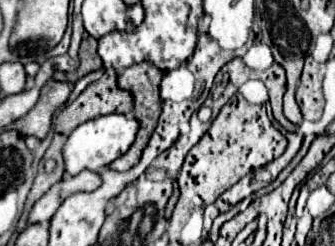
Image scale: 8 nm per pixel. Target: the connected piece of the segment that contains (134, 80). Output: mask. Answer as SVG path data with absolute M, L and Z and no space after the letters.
M141 62L141 64L135 64L135 66L129 66L125 68L119 76L117 76L117 84L121 90L127 90L131 96L133 96L133 116L137 118L139 122L139 132L137 132L137 138L133 142L133 146L123 154L119 156L117 160L113 160L109 164L111 170L129 170L131 166L135 166L135 162L139 162L141 158L141 152L143 148L147 146L155 126L157 126L157 120L159 120L159 114L161 114L161 98L159 98L159 82L163 78L163 72L157 68L157 66L151 66L151 62Z

